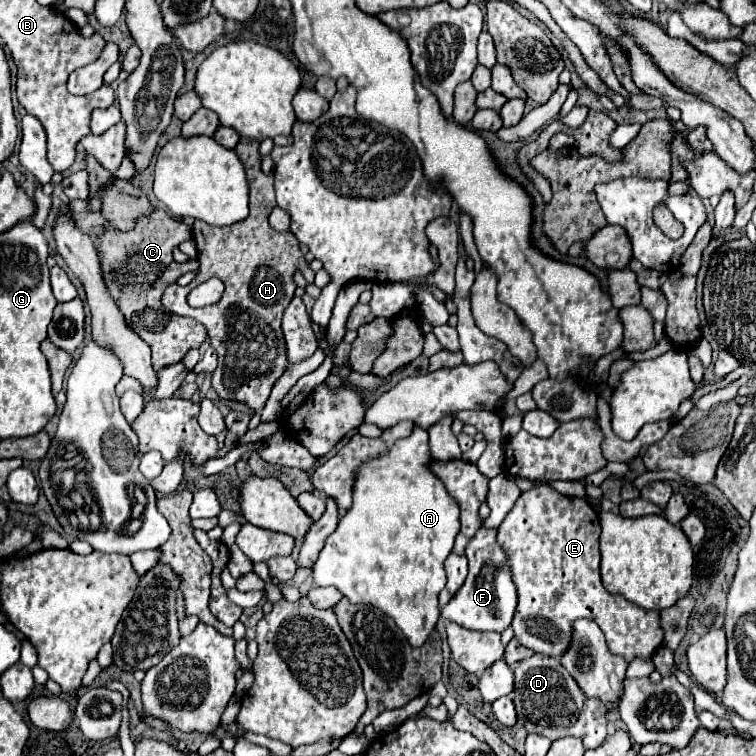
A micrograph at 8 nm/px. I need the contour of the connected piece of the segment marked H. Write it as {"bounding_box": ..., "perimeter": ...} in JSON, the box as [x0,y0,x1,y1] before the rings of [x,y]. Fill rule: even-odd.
{"bounding_box":[163,137,314,411],"perimeter":[[[241,137],[235,153],[239,155],[247,173],[249,217],[227,227],[195,221],[193,241],[197,243],[197,261],[201,271],[187,287],[167,287],[163,293],[163,307],[175,315],[189,315],[205,325],[211,345],[219,355],[219,365],[213,371],[213,389],[217,395],[221,399],[243,401],[251,409],[261,411],[275,381],[287,367],[281,315],[293,299],[293,273],[295,269],[301,269],[308,283],[314,283],[314,279],[310,277],[308,263],[305,263],[303,253],[299,251],[299,241],[291,233],[279,233],[271,229],[267,221],[271,209],[275,207],[275,189],[273,177],[261,171],[259,143]],[[211,277],[219,277],[225,283],[223,297],[217,303],[201,309],[189,307],[187,293]]]}

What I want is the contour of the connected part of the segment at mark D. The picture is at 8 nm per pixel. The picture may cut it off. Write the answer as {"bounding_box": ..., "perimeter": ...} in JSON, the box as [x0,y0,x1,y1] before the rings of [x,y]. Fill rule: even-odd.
{"bounding_box":[513,655,607,749],"perimeter":[[[533,655],[519,661],[513,669],[515,689],[513,703],[517,709],[517,723],[527,729],[527,733],[537,733],[549,741],[563,737],[579,737],[585,749],[597,749],[607,737],[607,707],[601,701],[587,701],[573,681],[573,677],[563,669],[561,661],[547,655]]]}

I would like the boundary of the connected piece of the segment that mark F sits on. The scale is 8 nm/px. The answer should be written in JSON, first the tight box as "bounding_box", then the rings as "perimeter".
{"bounding_box":[441,527,517,633],"perimeter":[[[481,527],[479,533],[475,533],[475,537],[469,541],[465,557],[469,559],[469,575],[463,587],[441,609],[441,615],[473,631],[501,633],[505,627],[511,625],[511,617],[517,605],[517,593],[511,581],[511,573],[507,571],[507,559],[503,557],[503,549],[499,549],[495,541],[495,531]]]}

